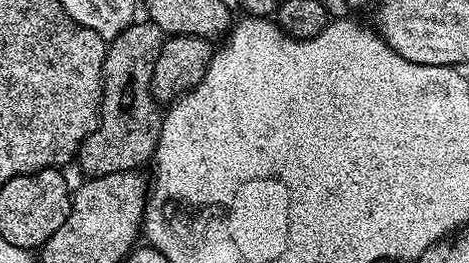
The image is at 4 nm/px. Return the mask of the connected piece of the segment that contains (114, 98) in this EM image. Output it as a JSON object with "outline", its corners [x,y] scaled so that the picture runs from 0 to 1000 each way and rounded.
{"outline":[[[288,80],[277,91],[273,110],[258,118],[245,148],[232,152],[226,183],[226,236],[271,240],[277,259],[260,270],[245,308],[243,331],[228,327],[217,369],[217,449],[209,487],[188,517],[175,544],[175,563],[164,582],[164,616],[175,616],[175,635],[192,673],[228,665],[230,658],[256,658],[258,650],[281,650],[301,639],[301,620],[322,601],[330,567],[337,559],[337,525],[345,513],[348,426],[337,426],[339,395],[330,369],[316,369],[316,350],[324,338],[326,266],[333,251],[337,183],[350,148],[350,125],[330,87],[318,80]]]}

